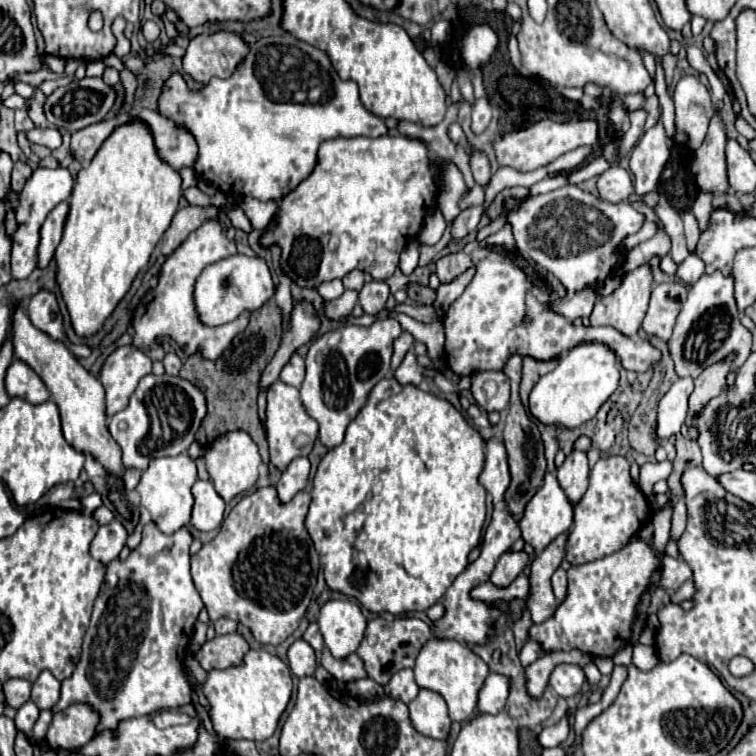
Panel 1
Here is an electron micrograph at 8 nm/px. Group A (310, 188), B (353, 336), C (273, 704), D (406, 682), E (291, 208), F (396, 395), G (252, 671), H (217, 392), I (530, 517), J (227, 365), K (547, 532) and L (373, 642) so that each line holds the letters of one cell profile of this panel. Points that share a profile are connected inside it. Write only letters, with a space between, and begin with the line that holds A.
A E
B
C G
D
F
H J
I K
L

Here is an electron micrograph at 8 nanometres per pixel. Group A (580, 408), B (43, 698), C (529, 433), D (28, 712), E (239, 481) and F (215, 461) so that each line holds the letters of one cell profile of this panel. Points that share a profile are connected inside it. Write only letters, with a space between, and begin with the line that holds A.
A
B
C
D
E F

